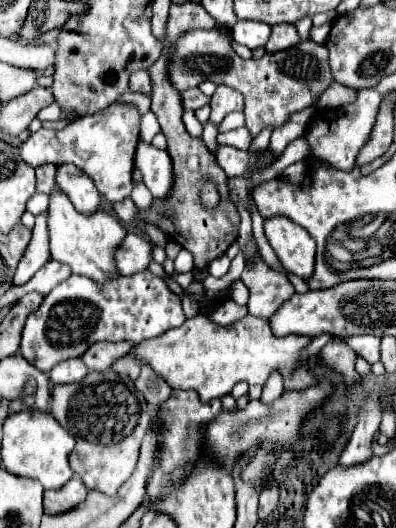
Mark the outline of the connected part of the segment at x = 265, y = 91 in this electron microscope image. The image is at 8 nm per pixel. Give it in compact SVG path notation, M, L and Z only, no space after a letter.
M215 26L211 30L187 32L175 46L169 76L179 92L199 86L203 80L215 84L227 84L243 94L245 127L257 136L265 126L283 124L291 112L303 110L331 84L333 76L329 70L329 52L325 44L313 40L299 42L295 48L265 54L261 60L241 60L233 46L227 30Z

